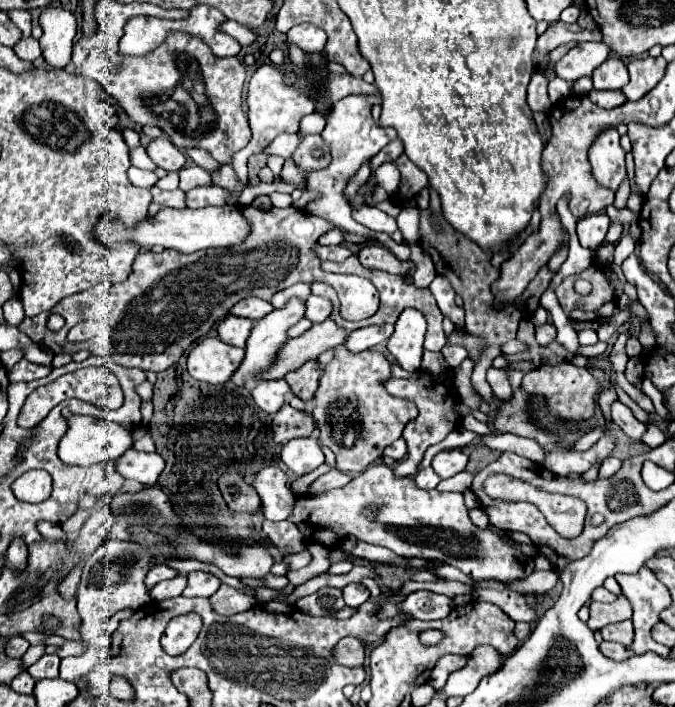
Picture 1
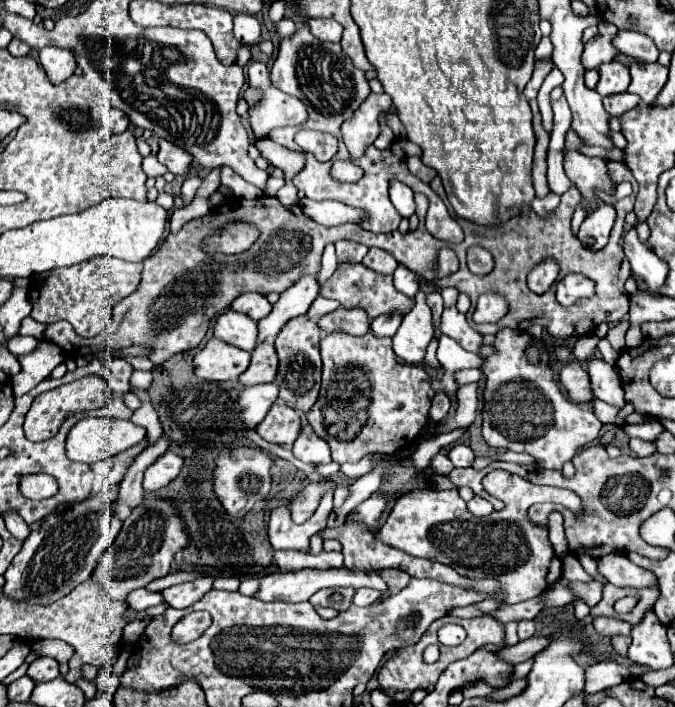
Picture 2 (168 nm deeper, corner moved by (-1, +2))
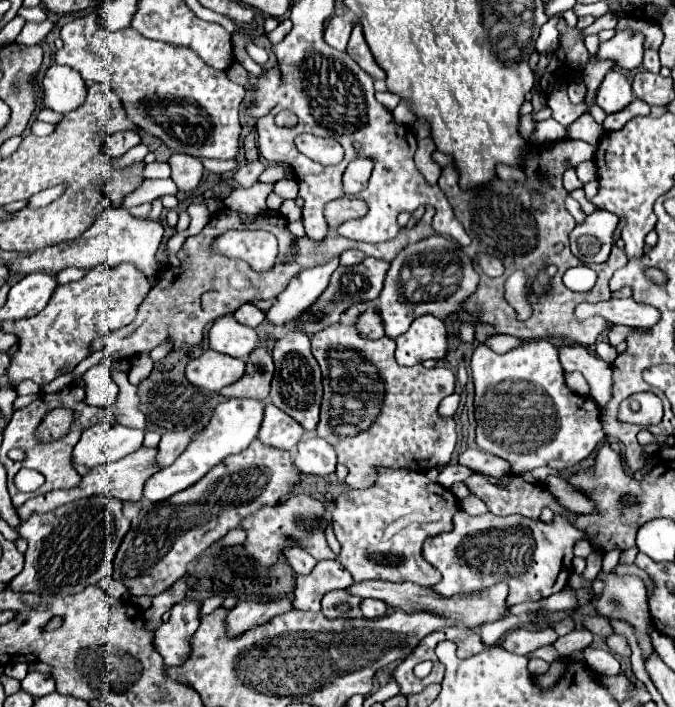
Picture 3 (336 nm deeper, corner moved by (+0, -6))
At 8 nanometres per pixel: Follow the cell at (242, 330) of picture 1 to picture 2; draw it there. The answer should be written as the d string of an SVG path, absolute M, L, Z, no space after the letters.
M227 309L217 317L213 333L217 339L243 351L253 351L257 343L257 323L245 313L233 309Z

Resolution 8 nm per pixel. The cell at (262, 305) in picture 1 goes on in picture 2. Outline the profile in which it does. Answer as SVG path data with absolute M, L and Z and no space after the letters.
M243 293L231 303L231 309L249 315L253 321L261 321L271 311L271 305L269 305L267 297L263 297L259 293Z

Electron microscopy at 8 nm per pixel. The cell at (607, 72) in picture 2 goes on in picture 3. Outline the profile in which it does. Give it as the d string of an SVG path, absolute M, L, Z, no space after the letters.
M608 71L598 89L596 105L600 105L606 113L616 113L624 109L632 99L634 95L630 89L630 81L618 71Z

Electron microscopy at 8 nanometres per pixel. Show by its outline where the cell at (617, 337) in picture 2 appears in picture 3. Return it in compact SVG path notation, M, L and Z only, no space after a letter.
M614 325L614 327L610 329L610 333L608 333L608 341L616 347L616 345L622 343L630 333L632 333L632 329L628 329L628 327L624 327L624 325Z

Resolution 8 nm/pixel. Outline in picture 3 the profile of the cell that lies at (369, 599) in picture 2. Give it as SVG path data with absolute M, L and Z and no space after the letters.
M362 599L362 615L366 619L376 619L376 617L382 617L386 611L388 611L388 605L380 599Z

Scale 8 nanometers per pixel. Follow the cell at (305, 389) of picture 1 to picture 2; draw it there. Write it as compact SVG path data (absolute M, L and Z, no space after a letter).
M301 315L297 319L287 321L281 333L275 339L275 349L279 355L279 369L277 369L277 385L279 385L279 399L285 405L307 413L319 395L321 387L321 355L319 355L319 337L321 329L309 317Z

